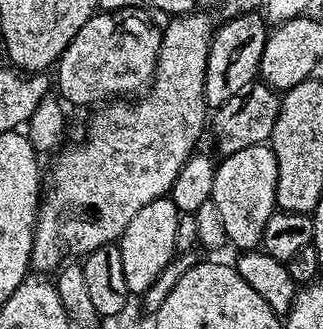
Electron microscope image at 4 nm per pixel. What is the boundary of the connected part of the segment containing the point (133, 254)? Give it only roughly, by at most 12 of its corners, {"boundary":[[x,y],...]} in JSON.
{"boundary":[[144,204],[116,245],[131,295],[175,256],[178,209]]}

